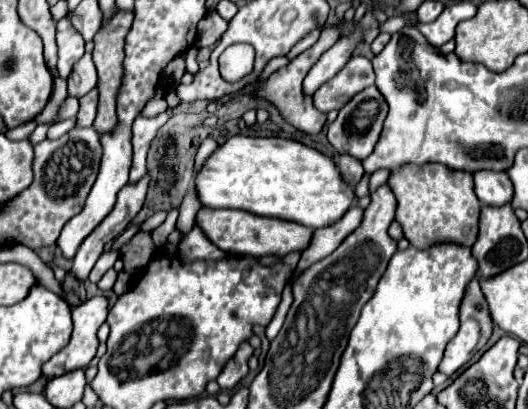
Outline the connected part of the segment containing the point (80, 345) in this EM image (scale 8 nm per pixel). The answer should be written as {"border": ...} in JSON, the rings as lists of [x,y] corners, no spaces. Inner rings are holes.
{"border":[[[95,296],[85,300],[73,310],[73,334],[65,348],[61,348],[51,360],[43,364],[43,376],[55,378],[71,370],[87,368],[97,354],[97,330],[107,320],[107,296]]]}

